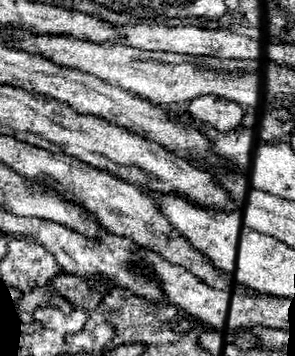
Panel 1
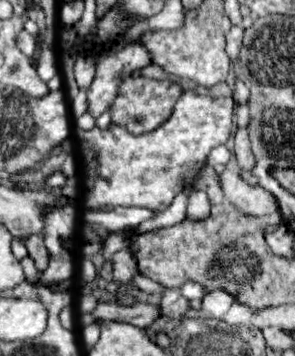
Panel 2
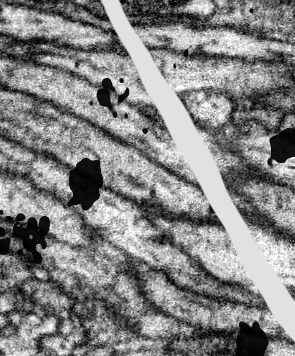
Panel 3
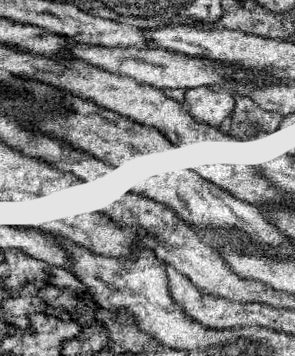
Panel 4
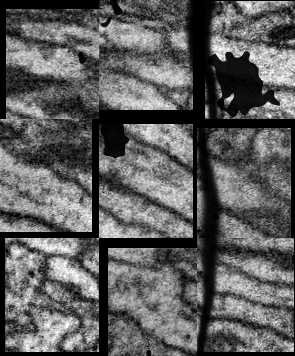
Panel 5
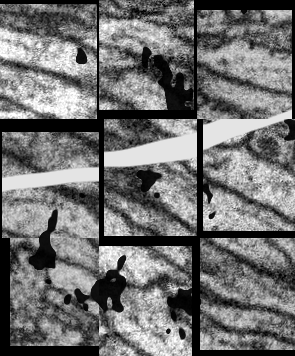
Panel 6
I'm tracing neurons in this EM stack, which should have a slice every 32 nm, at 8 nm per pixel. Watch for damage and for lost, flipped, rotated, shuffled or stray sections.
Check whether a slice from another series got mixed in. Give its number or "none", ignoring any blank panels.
2

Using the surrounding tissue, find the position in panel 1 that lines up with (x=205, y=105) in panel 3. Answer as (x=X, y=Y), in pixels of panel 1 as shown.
(x=212, y=113)

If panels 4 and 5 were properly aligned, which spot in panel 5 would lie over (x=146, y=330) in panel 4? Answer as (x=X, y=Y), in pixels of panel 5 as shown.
(x=150, y=330)

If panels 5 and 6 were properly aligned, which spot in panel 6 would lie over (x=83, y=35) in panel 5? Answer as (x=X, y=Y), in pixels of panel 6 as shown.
(x=79, y=26)

